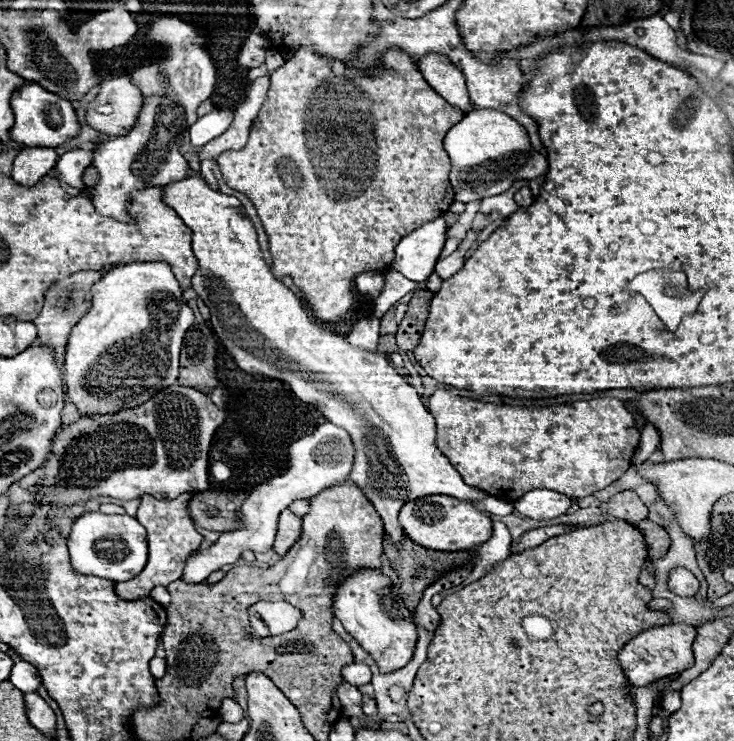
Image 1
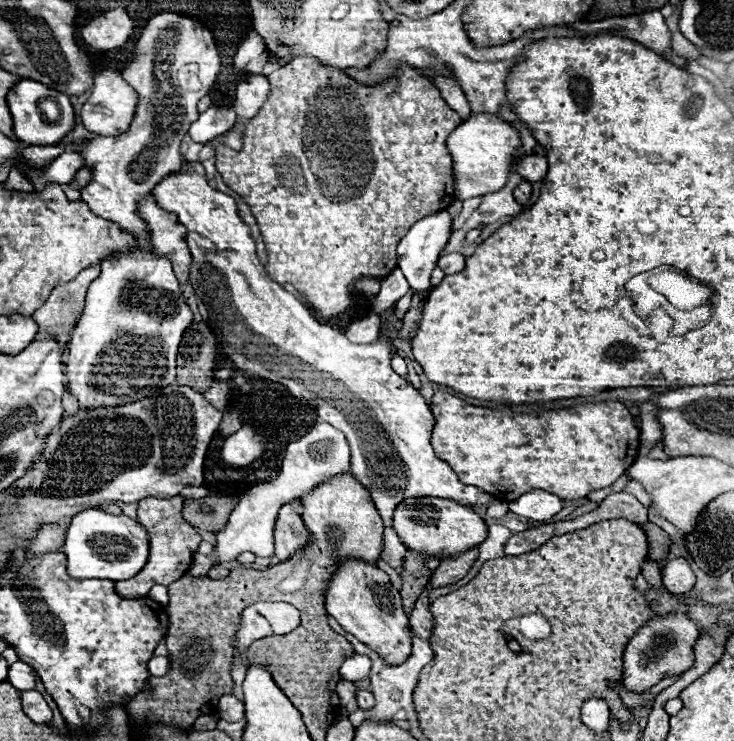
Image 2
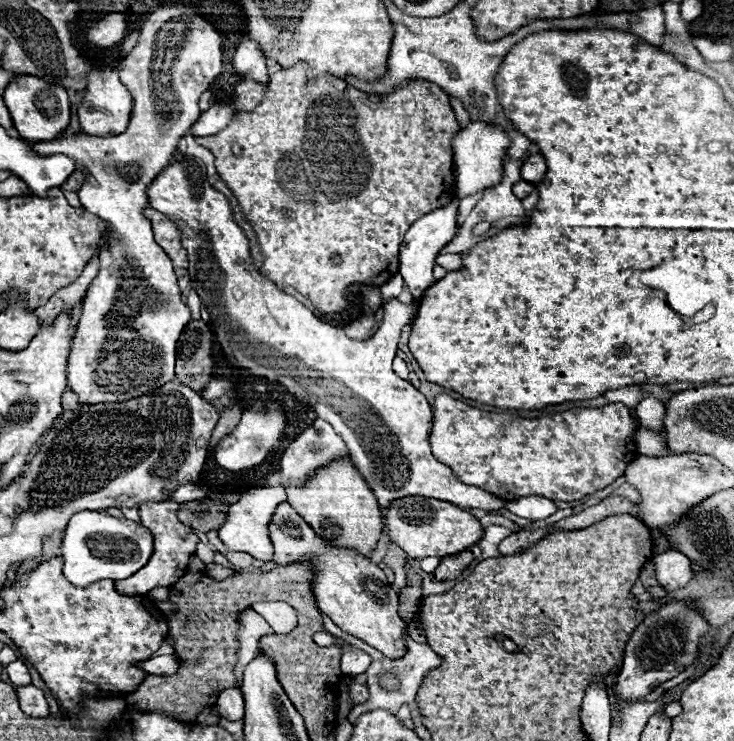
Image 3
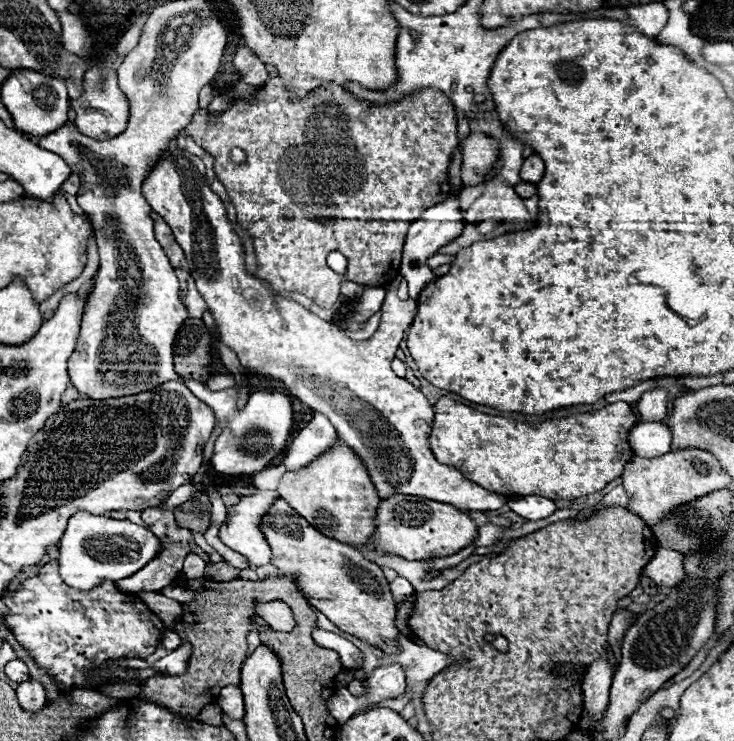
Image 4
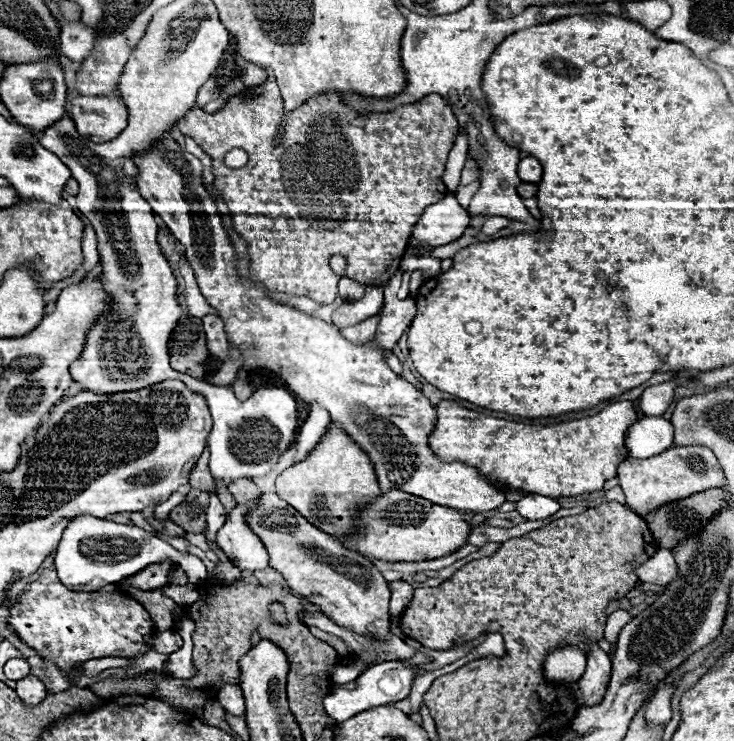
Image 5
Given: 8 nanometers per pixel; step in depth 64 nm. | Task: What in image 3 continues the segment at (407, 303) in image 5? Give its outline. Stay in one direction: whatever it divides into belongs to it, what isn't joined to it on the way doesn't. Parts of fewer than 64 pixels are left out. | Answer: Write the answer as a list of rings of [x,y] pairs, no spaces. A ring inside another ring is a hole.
[[[176,152],[172,164],[168,164],[150,182],[146,194],[150,206],[166,214],[180,228],[180,242],[188,250],[190,260],[188,272],[192,286],[196,288],[198,296],[202,298],[202,302],[210,312],[210,328],[214,330],[224,352],[232,354],[238,360],[238,364],[242,368],[252,370],[252,374],[280,382],[300,402],[310,404],[320,418],[328,420],[346,442],[354,466],[360,470],[368,486],[374,490],[382,510],[392,500],[402,496],[428,496],[452,502],[460,508],[482,508],[488,512],[504,508],[506,502],[502,498],[478,486],[468,486],[460,482],[448,466],[440,464],[432,456],[428,442],[432,430],[432,406],[418,388],[414,388],[408,380],[398,378],[398,374],[392,370],[392,360],[398,350],[400,332],[404,326],[412,322],[416,312],[414,304],[402,304],[396,298],[392,298],[382,306],[384,318],[372,338],[362,342],[346,338],[344,330],[320,320],[294,296],[284,294],[280,288],[276,288],[274,282],[270,282],[252,266],[248,238],[234,222],[230,204],[224,198],[224,194],[216,192],[208,184],[206,166],[200,158]]]

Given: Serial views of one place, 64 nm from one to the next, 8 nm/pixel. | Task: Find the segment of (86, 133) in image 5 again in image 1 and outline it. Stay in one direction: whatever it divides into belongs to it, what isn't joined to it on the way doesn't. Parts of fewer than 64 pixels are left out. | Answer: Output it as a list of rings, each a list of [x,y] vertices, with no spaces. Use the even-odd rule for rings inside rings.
[[[106,76],[100,80],[100,92],[86,108],[86,122],[102,134],[122,136],[134,126],[140,106],[142,92],[128,76]]]

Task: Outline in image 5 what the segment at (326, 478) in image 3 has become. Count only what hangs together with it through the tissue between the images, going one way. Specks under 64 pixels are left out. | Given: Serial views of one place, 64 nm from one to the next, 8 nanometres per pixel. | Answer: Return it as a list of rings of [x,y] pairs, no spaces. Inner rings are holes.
[[[332,422],[330,430],[322,436],[322,442],[318,442],[308,456],[276,478],[276,494],[294,506],[310,524],[332,536],[340,536],[356,528],[356,510],[378,498],[382,492],[374,476],[370,456],[352,442],[336,422]]]

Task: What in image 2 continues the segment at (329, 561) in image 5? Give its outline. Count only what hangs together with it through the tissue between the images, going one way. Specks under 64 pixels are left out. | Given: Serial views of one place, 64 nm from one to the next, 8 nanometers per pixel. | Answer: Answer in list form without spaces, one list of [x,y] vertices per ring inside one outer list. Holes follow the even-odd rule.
[[[290,504],[282,506],[278,512],[274,526],[274,542],[276,542],[276,558],[280,562],[284,562],[310,542],[310,532],[306,532],[302,516],[296,514]],[[340,560],[324,590],[326,612],[360,642],[378,652],[386,664],[402,664],[410,656],[412,632],[408,616],[402,612],[398,590],[390,584],[388,574],[364,560]]]

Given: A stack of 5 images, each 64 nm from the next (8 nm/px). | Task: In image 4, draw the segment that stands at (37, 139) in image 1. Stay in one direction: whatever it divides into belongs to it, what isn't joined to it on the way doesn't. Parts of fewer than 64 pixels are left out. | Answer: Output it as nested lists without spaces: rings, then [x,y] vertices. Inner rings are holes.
[[[30,68],[12,70],[12,74],[2,84],[2,102],[10,110],[14,126],[30,136],[46,136],[54,132],[68,120],[68,110],[70,110],[66,82],[58,76],[46,76]]]

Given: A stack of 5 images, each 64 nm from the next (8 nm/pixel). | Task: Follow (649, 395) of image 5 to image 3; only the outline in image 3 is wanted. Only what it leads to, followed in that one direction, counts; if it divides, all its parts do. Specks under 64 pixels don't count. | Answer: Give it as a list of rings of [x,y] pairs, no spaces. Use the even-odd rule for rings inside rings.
[[[650,396],[650,398],[644,398],[638,406],[636,406],[636,414],[638,414],[638,420],[642,426],[646,428],[652,428],[652,430],[662,430],[664,426],[664,414],[666,414],[666,408],[664,408],[664,402]]]

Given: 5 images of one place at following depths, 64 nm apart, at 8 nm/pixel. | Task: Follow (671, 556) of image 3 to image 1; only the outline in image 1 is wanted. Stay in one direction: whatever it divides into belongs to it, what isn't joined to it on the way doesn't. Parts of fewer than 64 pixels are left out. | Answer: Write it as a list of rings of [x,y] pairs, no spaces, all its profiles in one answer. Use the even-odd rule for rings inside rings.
[[[678,566],[668,576],[668,588],[670,588],[670,592],[674,592],[678,596],[694,596],[700,588],[700,582],[696,580],[696,576],[690,570]]]

